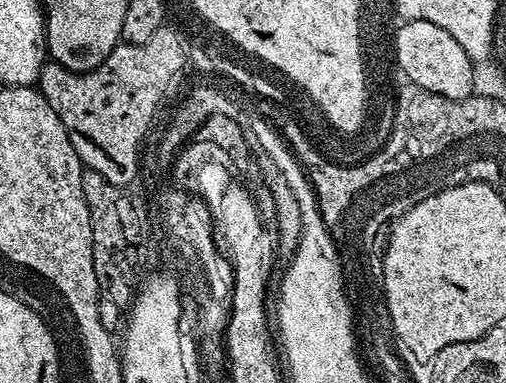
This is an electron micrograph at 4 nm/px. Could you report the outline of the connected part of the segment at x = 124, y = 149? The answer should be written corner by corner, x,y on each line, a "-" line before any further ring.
163,27
148,43
120,43
100,67
87,73
74,73
47,60
36,88
48,99
52,111
60,115
60,123
64,123
83,166
104,175
108,183
126,187
138,173
138,148
143,148
150,128
151,109
163,104
166,88
185,65
187,52
180,45
177,31

